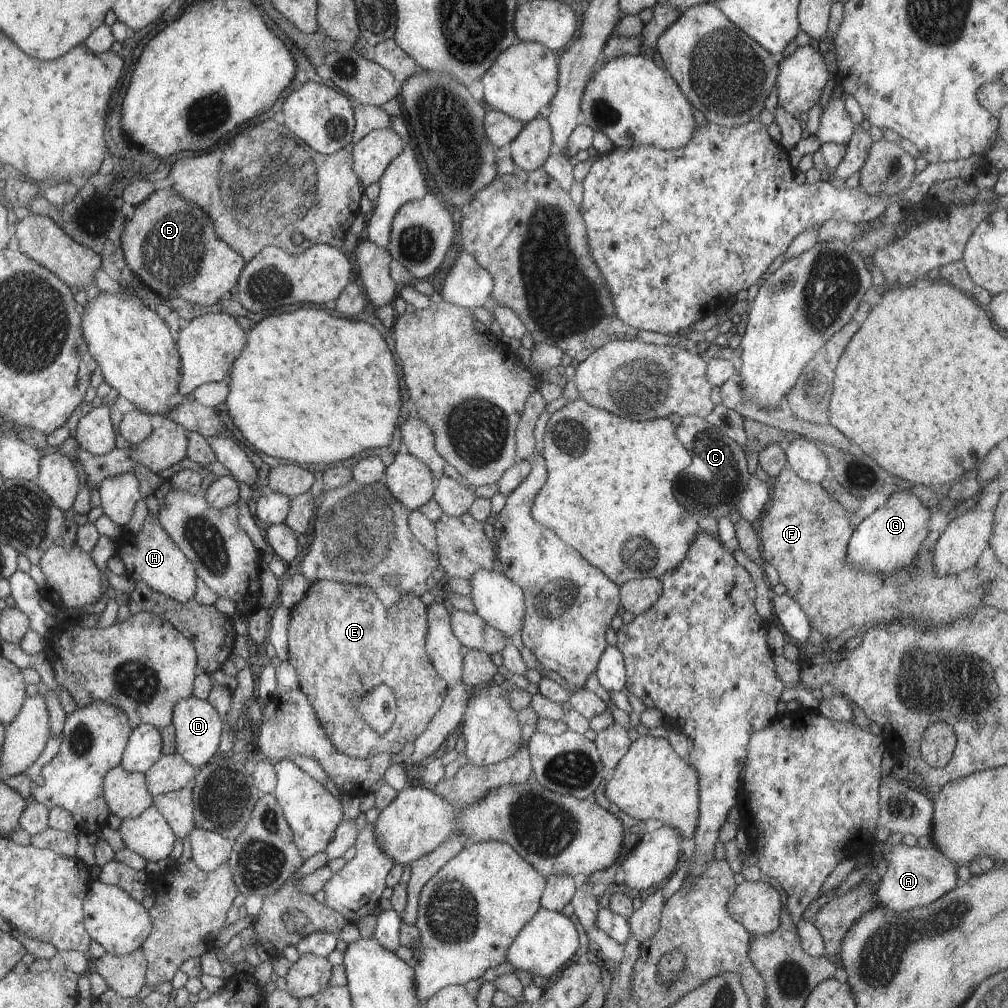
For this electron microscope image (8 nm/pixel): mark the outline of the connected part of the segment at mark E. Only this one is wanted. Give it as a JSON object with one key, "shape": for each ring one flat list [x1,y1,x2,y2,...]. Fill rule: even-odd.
{"shape":[[326,579,311,584,302,600,291,610,287,661,298,670,299,690,306,694,320,724,341,753,361,759,382,753,394,756,408,742,414,744,428,728,432,717,444,702,449,686,438,674,425,651,429,627,427,618,427,606,415,592,399,595,394,605,388,607,368,585],[378,684,389,686,398,703,398,716,391,729,383,735,378,735,366,725,352,706,356,696,362,696,366,690,372,690]]}

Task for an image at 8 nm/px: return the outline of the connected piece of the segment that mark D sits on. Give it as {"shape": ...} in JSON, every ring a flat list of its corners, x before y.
{"shape":[[196,696,179,700,175,704,171,724,175,728,175,745,178,754,183,756,188,764,196,765,198,768,210,763,210,758,218,752,218,744,222,742,223,736,222,718,215,705,208,699,199,699]]}

